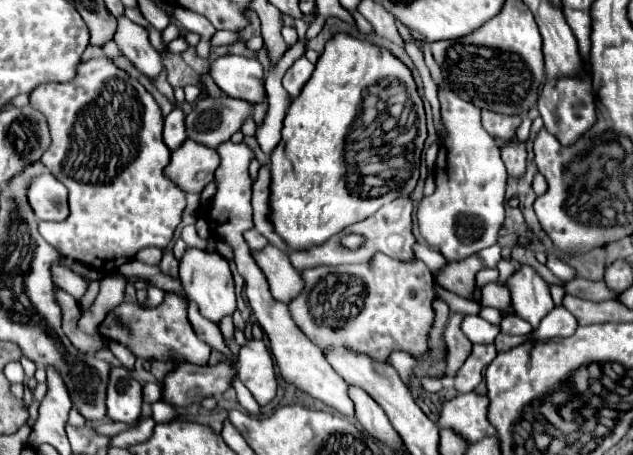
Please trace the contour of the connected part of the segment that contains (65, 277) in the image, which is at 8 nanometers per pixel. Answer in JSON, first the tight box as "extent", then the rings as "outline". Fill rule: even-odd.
{"extent":[51,261,87,301],"outline":[[[59,261],[51,263],[51,275],[53,275],[53,283],[55,283],[59,289],[71,293],[77,301],[85,295],[87,283],[85,283],[77,273],[73,273],[73,271],[67,269],[65,265],[61,265]]]}

